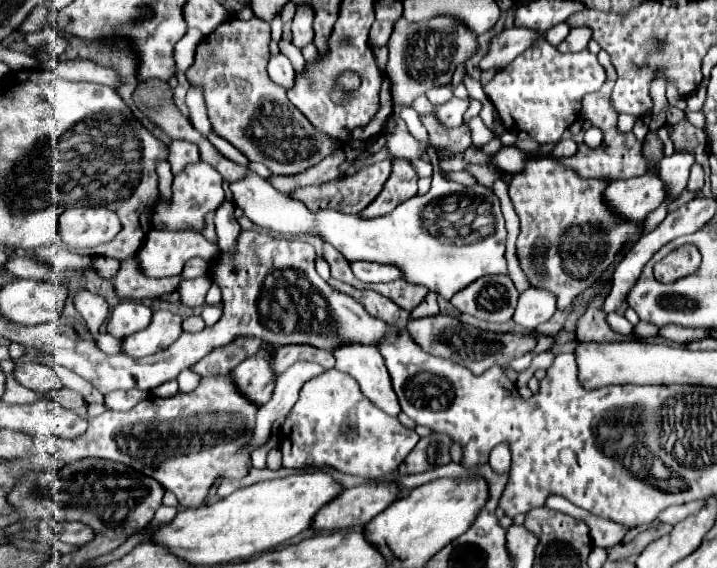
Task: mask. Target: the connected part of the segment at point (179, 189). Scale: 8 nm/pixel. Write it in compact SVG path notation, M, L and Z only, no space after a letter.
M205 161L187 165L181 175L173 179L173 199L171 203L165 203L161 197L157 199L153 211L151 211L151 221L153 227L157 229L169 229L169 231L201 231L203 229L203 217L209 211L215 211L221 201L225 199L223 191L223 177Z

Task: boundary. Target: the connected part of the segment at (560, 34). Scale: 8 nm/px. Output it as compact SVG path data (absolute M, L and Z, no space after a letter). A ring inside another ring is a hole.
M561 21L561 23L557 23L555 27L551 27L551 29L547 29L547 33L543 35L553 47L557 47L567 35L569 35L569 31L571 31L571 27L569 27L569 23L567 21Z

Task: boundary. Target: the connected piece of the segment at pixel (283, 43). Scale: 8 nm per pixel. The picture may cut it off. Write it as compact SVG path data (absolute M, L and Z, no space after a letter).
M284 38L281 39L278 45L280 51L290 59L295 72L302 73L302 69L305 67L305 60L300 49L294 46L291 41Z

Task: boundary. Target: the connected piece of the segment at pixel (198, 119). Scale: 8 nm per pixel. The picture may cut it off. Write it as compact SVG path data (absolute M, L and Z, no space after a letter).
M191 85L185 99L187 99L191 125L207 137L209 131L211 131L211 123L207 119L207 105L205 105L205 97L203 97L203 87L201 85Z

